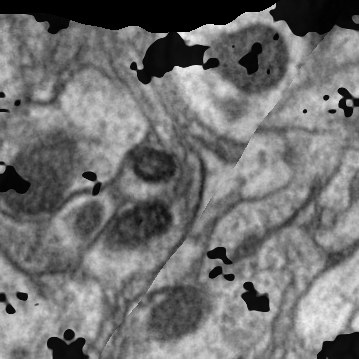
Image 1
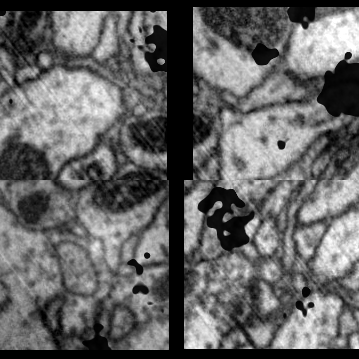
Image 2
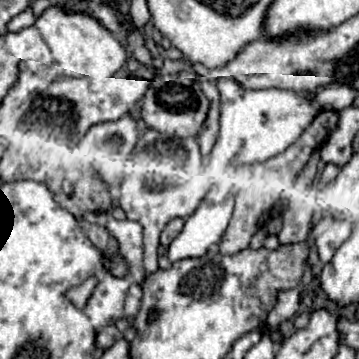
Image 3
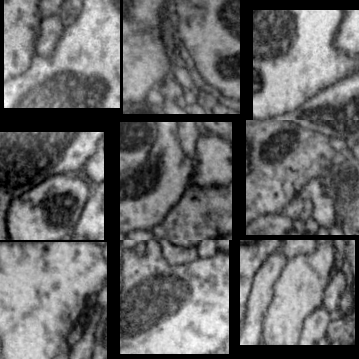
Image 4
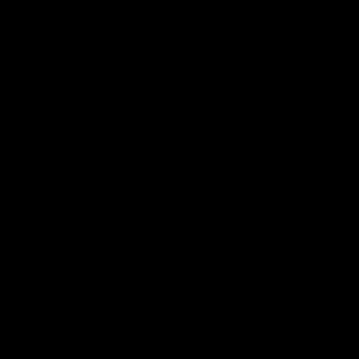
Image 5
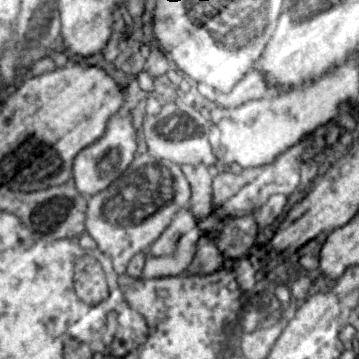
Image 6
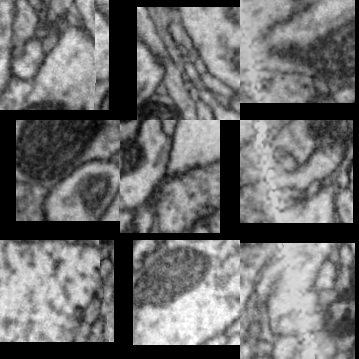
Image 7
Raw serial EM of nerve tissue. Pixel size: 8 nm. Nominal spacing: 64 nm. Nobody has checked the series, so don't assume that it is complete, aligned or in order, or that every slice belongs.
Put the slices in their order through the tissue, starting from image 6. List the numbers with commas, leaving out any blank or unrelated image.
6, 2, 3, 1, 7, 4

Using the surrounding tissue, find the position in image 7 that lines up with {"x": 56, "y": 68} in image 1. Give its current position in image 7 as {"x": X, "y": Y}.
{"x": 37, "y": 45}

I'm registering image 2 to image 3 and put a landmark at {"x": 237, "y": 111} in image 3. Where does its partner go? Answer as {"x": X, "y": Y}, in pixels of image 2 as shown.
{"x": 235, "y": 135}

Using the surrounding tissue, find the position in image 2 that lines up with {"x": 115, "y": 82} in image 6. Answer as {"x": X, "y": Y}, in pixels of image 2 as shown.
{"x": 102, "y": 92}

